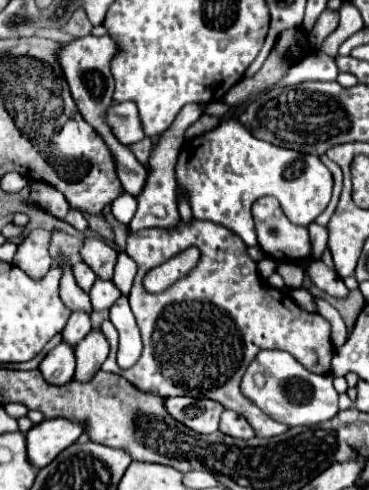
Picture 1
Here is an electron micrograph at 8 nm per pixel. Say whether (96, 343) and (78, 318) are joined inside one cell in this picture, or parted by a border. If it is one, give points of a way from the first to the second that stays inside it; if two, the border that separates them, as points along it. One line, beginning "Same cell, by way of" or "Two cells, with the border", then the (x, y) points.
Two cells, with the border (75, 347), (82, 340), (82, 337), (85, 337), (92, 330), (92, 328)

